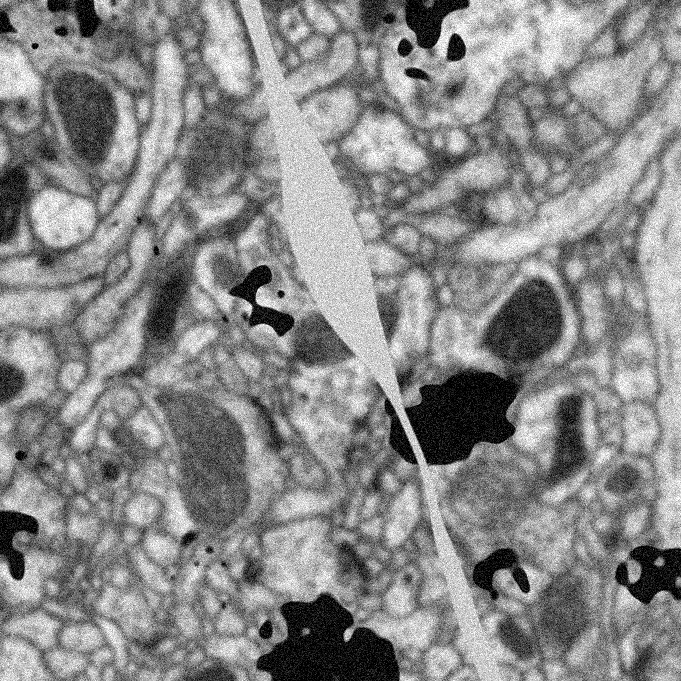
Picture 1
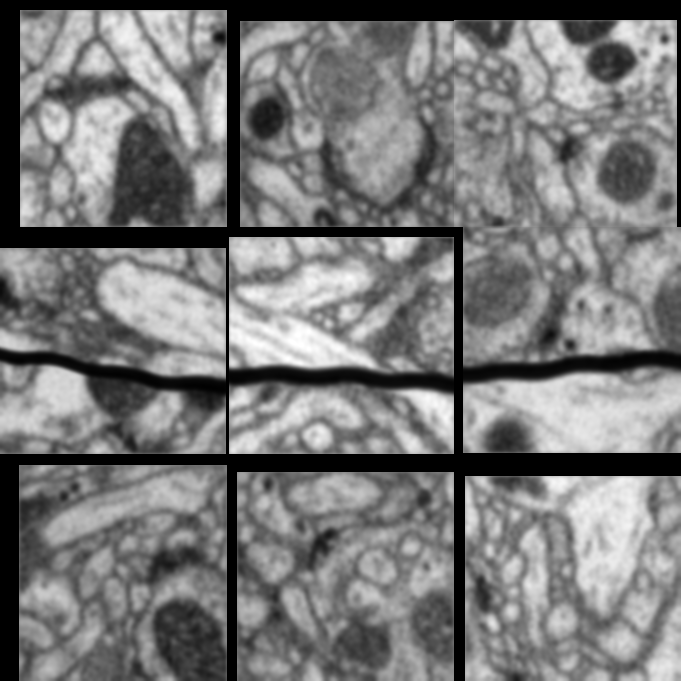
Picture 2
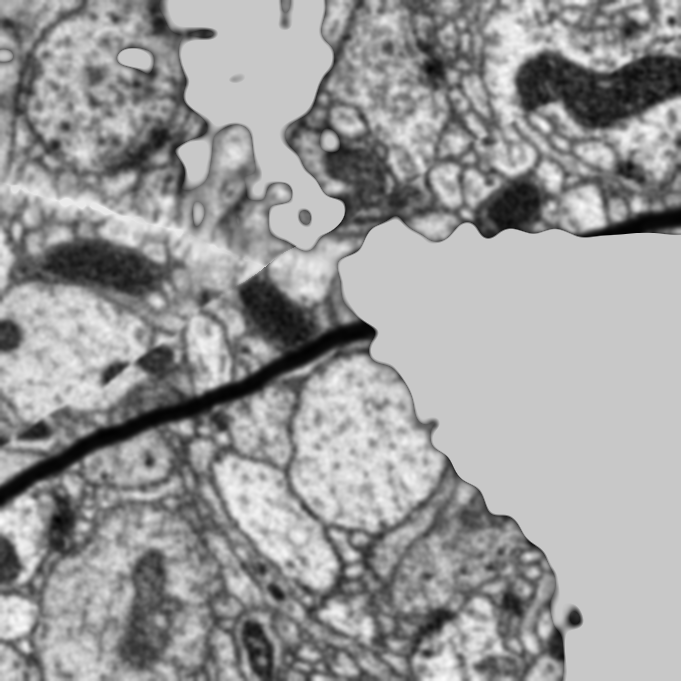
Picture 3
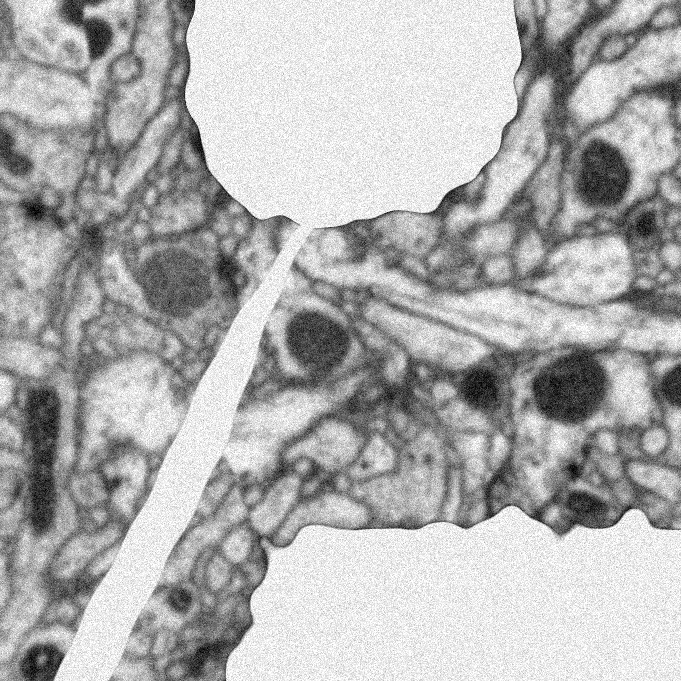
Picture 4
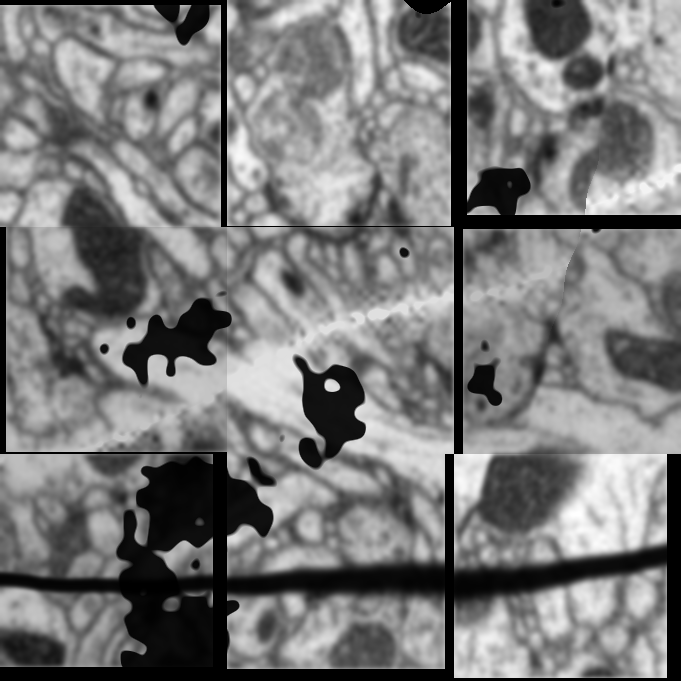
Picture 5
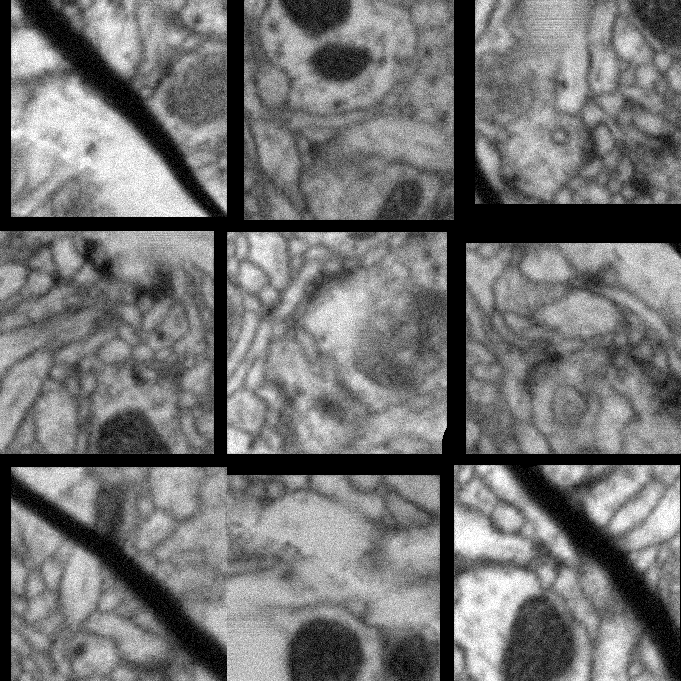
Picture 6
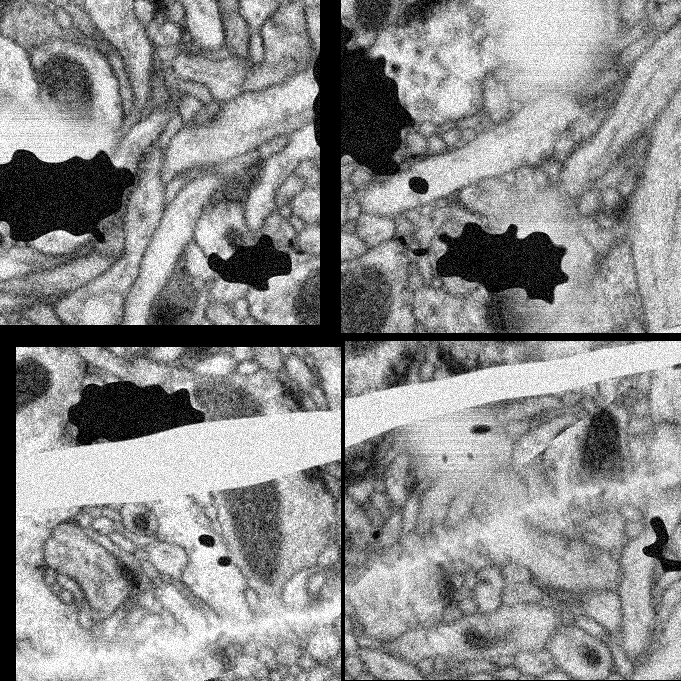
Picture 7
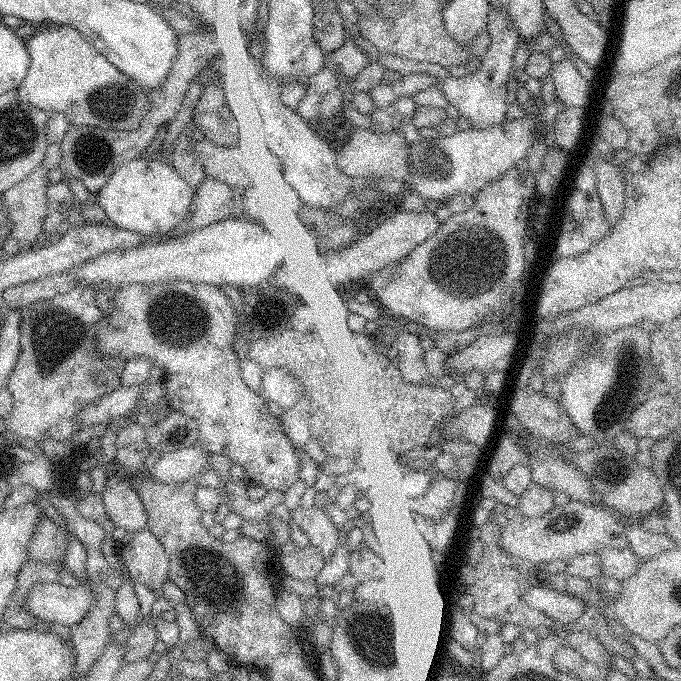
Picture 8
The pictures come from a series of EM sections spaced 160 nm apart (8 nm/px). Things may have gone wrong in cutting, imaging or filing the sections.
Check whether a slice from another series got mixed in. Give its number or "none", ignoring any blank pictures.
3

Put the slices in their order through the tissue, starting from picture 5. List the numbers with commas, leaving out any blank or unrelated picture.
5, 2, 6, 4, 8, 7, 1

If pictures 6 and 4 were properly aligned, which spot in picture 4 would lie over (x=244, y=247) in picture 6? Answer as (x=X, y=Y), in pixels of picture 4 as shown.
(x=137, y=212)

